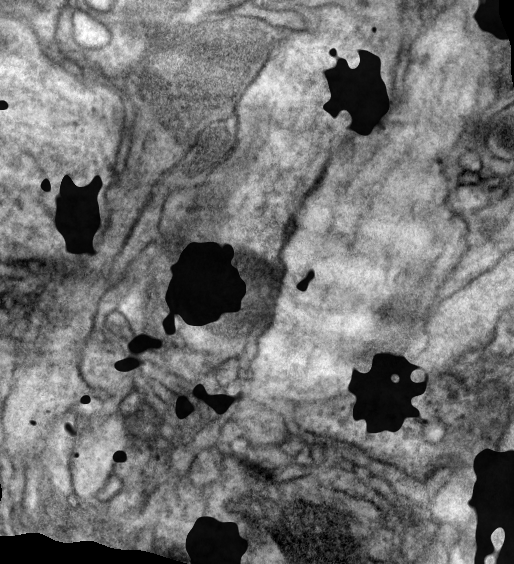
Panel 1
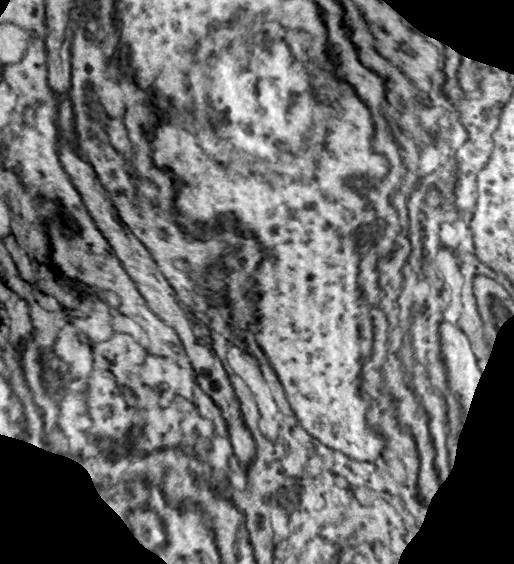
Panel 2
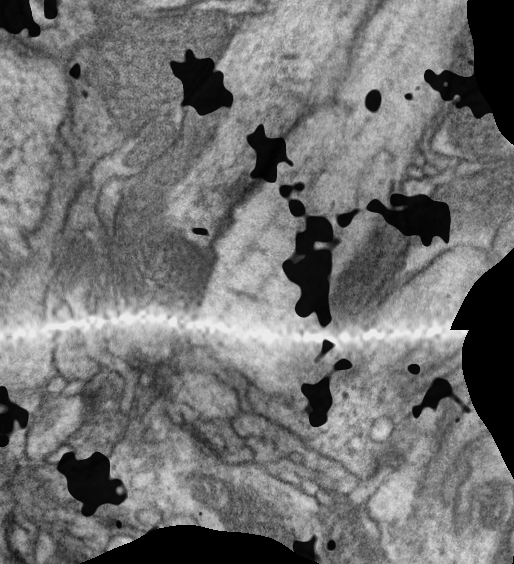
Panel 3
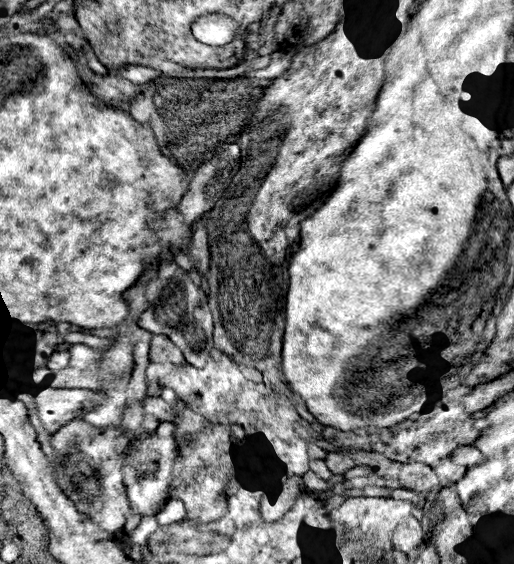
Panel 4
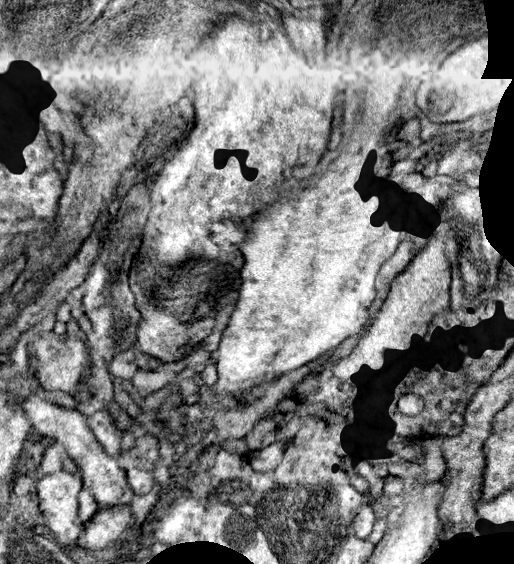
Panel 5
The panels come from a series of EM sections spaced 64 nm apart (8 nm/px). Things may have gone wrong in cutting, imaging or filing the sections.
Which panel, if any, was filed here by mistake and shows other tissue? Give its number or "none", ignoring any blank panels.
2

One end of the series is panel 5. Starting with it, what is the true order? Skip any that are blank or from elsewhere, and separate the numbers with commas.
5, 1, 3, 4

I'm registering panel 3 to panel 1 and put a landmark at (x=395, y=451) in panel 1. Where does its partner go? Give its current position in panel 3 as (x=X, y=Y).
(x=343, y=449)

